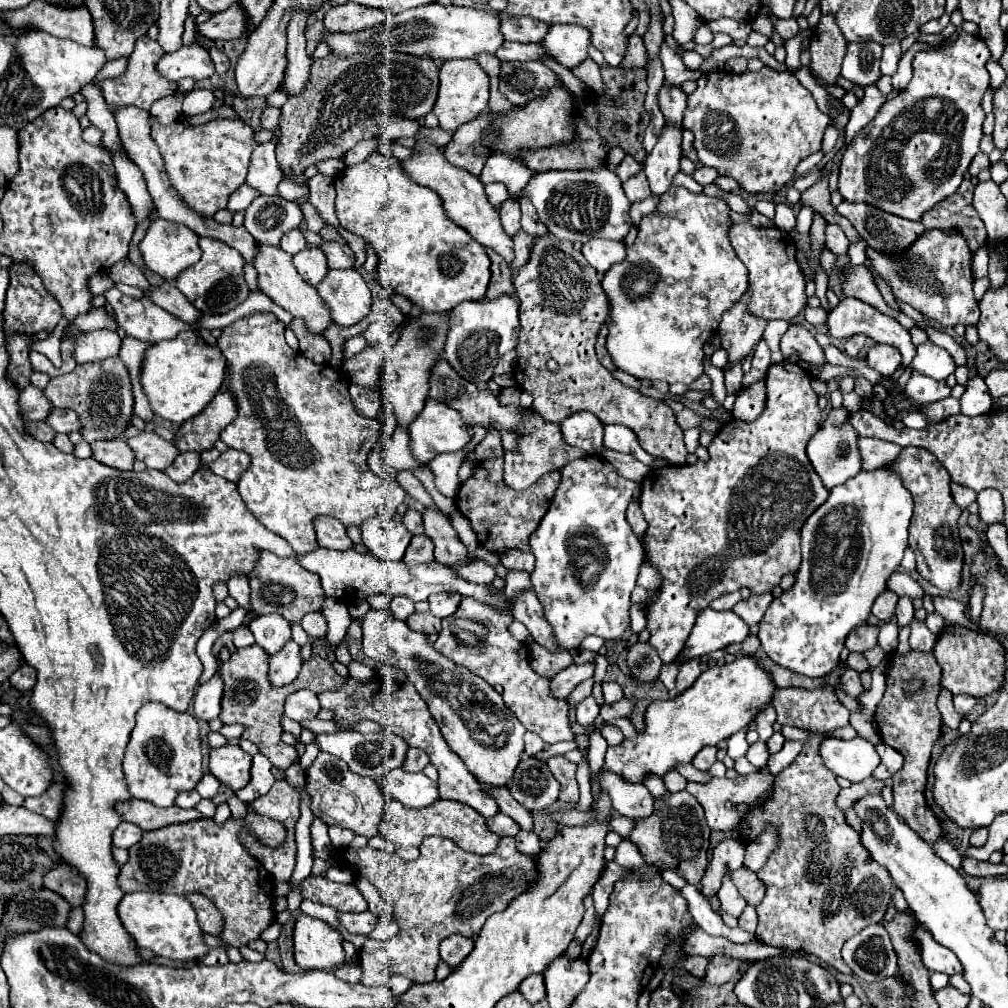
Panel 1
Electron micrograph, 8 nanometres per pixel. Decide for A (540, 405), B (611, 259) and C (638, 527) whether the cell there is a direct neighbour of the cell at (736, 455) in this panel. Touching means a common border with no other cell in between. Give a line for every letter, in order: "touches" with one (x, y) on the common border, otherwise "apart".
A: touches (677, 464)
B: apart
C: touches (645, 519)

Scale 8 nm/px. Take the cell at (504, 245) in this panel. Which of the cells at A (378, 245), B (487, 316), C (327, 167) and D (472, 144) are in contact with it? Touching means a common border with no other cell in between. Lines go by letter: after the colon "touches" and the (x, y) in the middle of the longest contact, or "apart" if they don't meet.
A: touches (442, 205)
B: apart
C: apart
D: touches (458, 166)

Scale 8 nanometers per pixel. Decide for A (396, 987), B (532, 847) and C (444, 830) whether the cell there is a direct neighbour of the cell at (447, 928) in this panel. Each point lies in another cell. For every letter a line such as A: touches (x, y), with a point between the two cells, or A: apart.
A: touches (403, 976)
B: touches (520, 851)
C: touches (449, 840)

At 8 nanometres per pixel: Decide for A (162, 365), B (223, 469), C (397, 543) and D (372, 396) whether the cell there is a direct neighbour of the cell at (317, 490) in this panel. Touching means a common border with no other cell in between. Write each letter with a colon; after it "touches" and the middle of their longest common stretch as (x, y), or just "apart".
A: touches (225, 362)
B: touches (249, 463)
C: touches (376, 515)
D: touches (354, 406)

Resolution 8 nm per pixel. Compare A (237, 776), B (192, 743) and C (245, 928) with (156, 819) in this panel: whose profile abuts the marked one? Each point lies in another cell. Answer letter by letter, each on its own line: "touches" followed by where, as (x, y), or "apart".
A: apart
B: touches (152, 803)
C: touches (174, 824)

